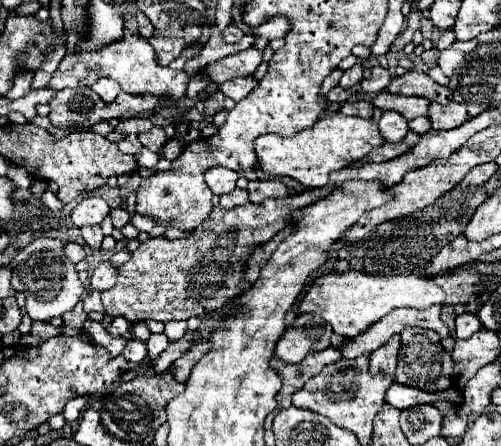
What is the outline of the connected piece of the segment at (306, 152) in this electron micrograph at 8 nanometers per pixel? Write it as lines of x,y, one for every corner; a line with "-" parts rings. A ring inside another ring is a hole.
340,112
334,114
326,114
322,116
312,128
304,128
302,132
290,136
290,138
280,138
276,134
266,134
254,140
254,150
256,150
256,158
258,158
258,166
264,174
268,176
290,176
294,180
298,180
302,186
306,188
322,188
328,184
328,174
332,170
340,170
350,166
356,160
362,160
372,148
384,144
378,126
370,120
364,120
360,116
344,116

